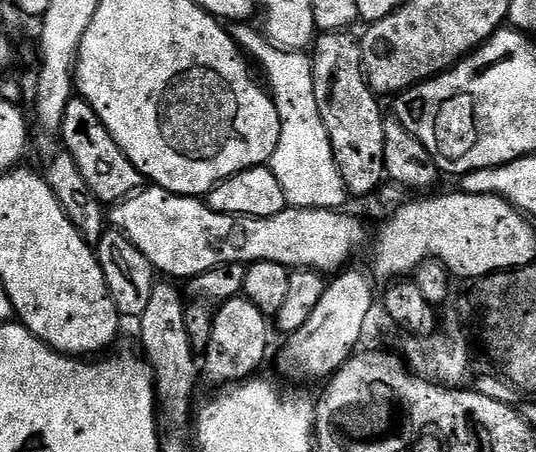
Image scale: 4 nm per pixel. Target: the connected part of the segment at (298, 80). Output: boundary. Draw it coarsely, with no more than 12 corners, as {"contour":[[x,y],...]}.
{"contour":[[250,23],[258,60],[280,115],[268,168],[287,206],[341,210],[348,194],[316,107],[313,60]]}

